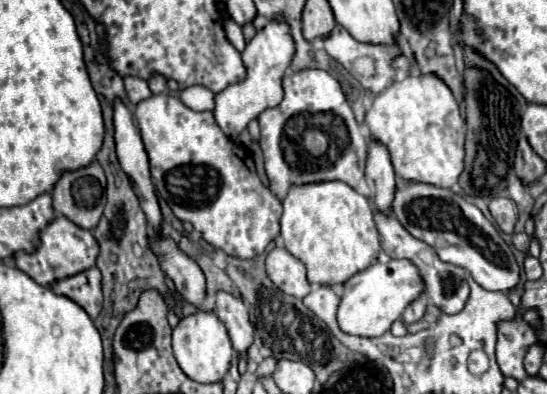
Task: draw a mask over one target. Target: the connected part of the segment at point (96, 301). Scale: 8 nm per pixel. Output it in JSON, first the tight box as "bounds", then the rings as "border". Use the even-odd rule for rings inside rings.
{"bounds":[54,266,104,320],"border":[[[96,266],[80,272],[72,278],[58,282],[54,286],[54,292],[62,294],[62,296],[70,298],[72,302],[76,302],[78,306],[82,306],[92,320],[96,320],[98,314],[102,312],[102,300],[104,300],[104,296],[102,296],[102,274]]]}

